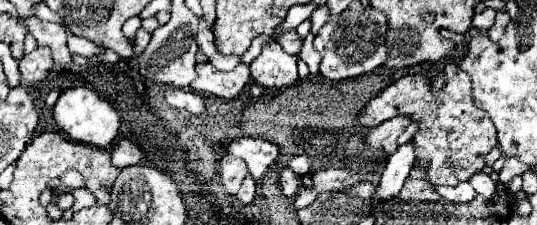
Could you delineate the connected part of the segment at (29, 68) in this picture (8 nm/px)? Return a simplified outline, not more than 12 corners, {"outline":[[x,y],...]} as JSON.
{"outline":[[39,46],[19,62],[21,84],[37,86],[47,78],[51,50]]}

